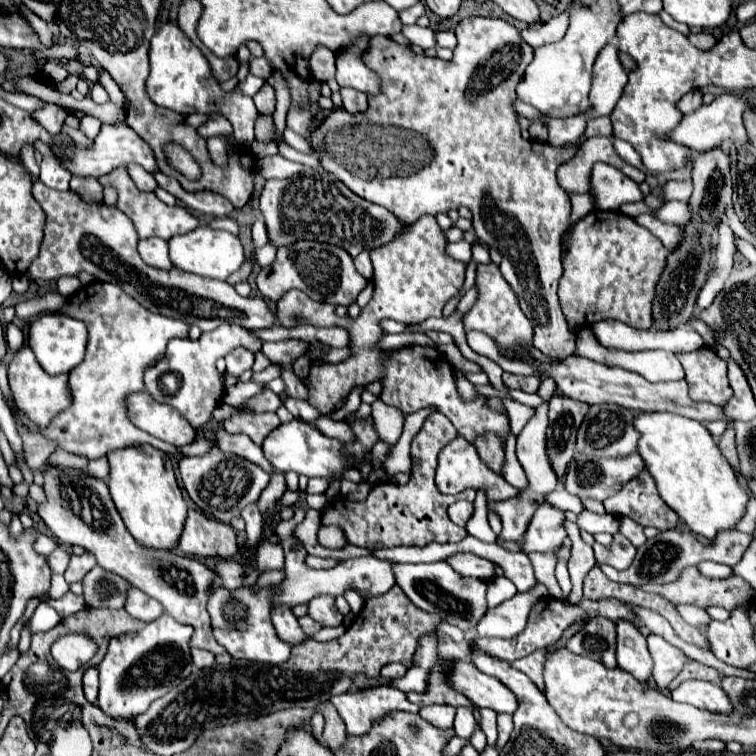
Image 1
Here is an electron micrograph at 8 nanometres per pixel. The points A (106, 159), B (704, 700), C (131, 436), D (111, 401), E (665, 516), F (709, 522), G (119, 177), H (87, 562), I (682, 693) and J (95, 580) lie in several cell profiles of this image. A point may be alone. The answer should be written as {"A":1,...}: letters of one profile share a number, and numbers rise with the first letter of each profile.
{"A":1,"B":2,"C":3,"D":3,"E":4,"F":5,"G":6,"H":7,"I":2,"J":8}

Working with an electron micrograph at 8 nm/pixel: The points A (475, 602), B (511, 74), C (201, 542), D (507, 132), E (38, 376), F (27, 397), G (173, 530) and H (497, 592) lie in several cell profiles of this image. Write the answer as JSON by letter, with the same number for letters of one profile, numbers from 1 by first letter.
{"A":1,"B":2,"C":3,"D":2,"E":4,"F":4,"G":5,"H":6}

